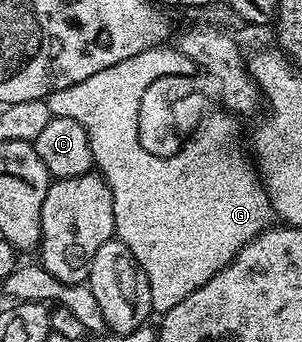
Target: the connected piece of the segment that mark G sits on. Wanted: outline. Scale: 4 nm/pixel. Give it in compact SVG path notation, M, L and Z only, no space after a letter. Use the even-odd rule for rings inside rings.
M157 48L155 50L147 50L146 52L138 52L138 56L130 56L130 60L122 60L118 64L114 64L110 68L102 68L102 72L94 72L94 76L86 76L86 80L82 80L78 84L74 84L70 88L62 88L58 92L48 95L46 105L48 105L48 114L51 117L72 117L86 130L86 136L89 137L90 148L93 150L93 163L101 178L108 183L112 190L112 199L114 200L114 224L116 225L115 237L119 238L122 244L126 244L126 248L130 248L130 252L134 256L134 260L138 260L138 264L142 268L142 272L146 272L146 280L150 284L150 300L152 301L152 309L157 315L163 316L166 312L170 312L170 308L174 308L174 304L179 304L181 300L186 300L186 296L190 296L190 292L194 292L202 284L206 284L206 280L213 278L215 274L222 268L226 268L236 258L236 253L244 247L247 242L254 240L263 230L269 229L274 222L274 211L272 201L268 198L268 190L258 173L257 167L251 161L248 162L240 154L235 154L232 150L227 150L221 144L185 144L180 152L172 152L172 158L160 158L160 149L154 148L154 140L148 140L148 148L142 144L140 138L140 117L138 112L141 111L141 103L146 96L146 88L154 86L154 80L160 82L160 78L166 77L169 80L171 75L183 71L186 65L186 59L179 50L171 48Z

